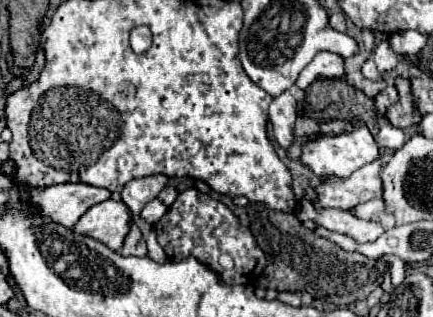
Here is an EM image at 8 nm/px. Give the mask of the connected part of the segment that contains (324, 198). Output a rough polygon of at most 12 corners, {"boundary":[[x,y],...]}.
{"boundary":[[379,158],[349,178],[321,176],[313,206],[351,210],[383,194]]}

